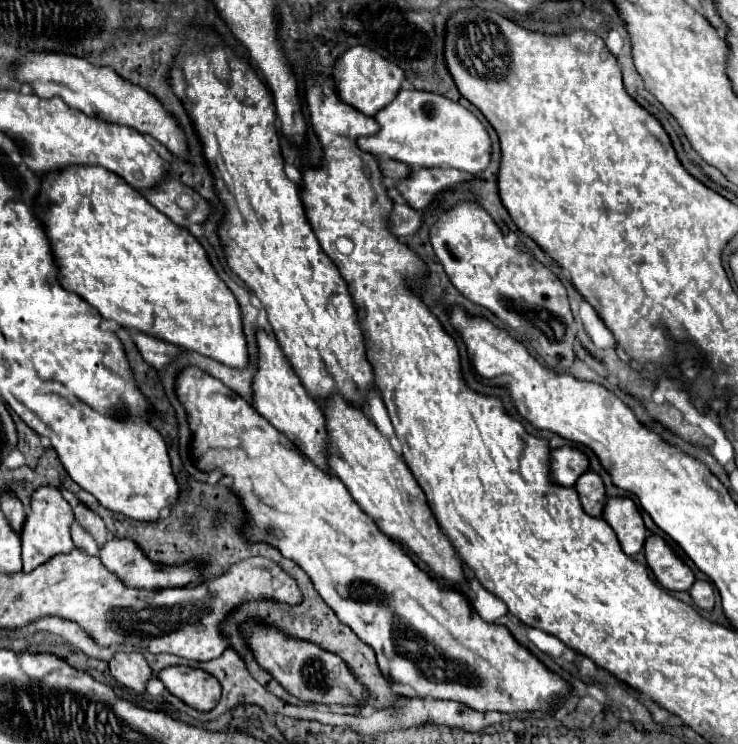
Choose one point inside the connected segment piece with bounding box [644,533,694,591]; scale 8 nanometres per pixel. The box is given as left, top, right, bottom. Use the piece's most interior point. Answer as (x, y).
(671, 572)

